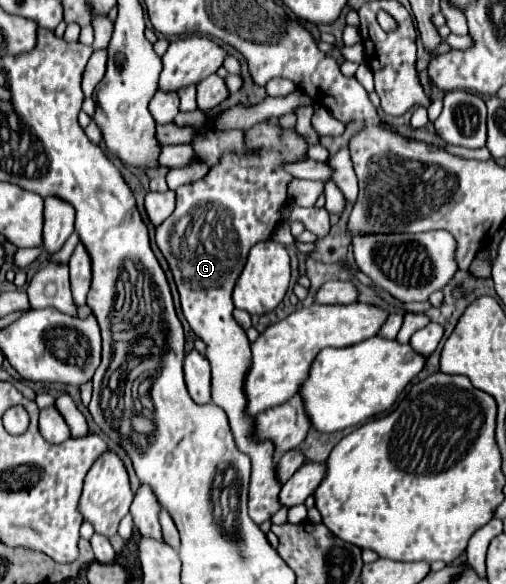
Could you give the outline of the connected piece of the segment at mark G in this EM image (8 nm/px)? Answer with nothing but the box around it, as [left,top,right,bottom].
[155,122,307,524]

